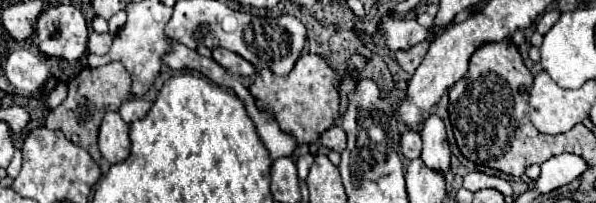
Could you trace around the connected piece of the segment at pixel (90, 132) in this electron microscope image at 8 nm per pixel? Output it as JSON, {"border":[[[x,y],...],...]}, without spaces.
{"border":[[[117,61],[107,63],[97,69],[87,67],[69,83],[67,99],[57,109],[49,111],[45,125],[47,125],[47,129],[63,131],[69,141],[73,141],[79,147],[83,147],[85,151],[89,151],[89,155],[99,163],[101,153],[97,149],[97,129],[99,129],[97,113],[117,111],[121,107],[121,103],[129,97],[129,93],[131,93],[131,77],[121,63],[117,63]]]}

